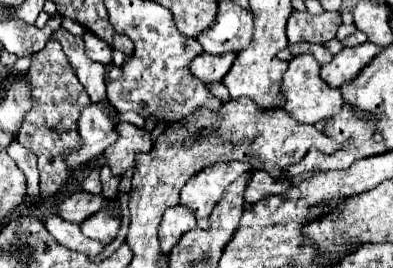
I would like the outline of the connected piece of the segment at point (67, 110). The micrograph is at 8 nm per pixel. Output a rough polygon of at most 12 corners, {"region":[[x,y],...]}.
{"region":[[58,42],[26,78],[32,110],[16,140],[36,154],[42,198],[72,180],[90,98]]}

